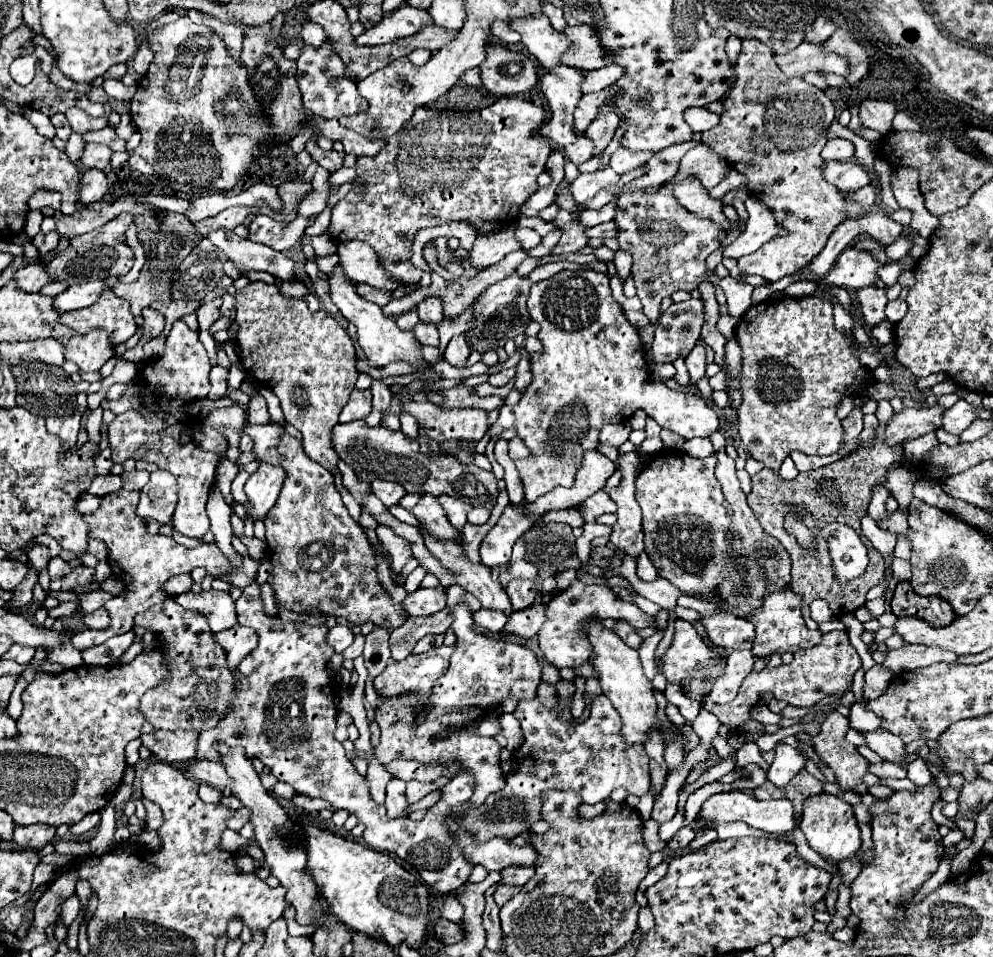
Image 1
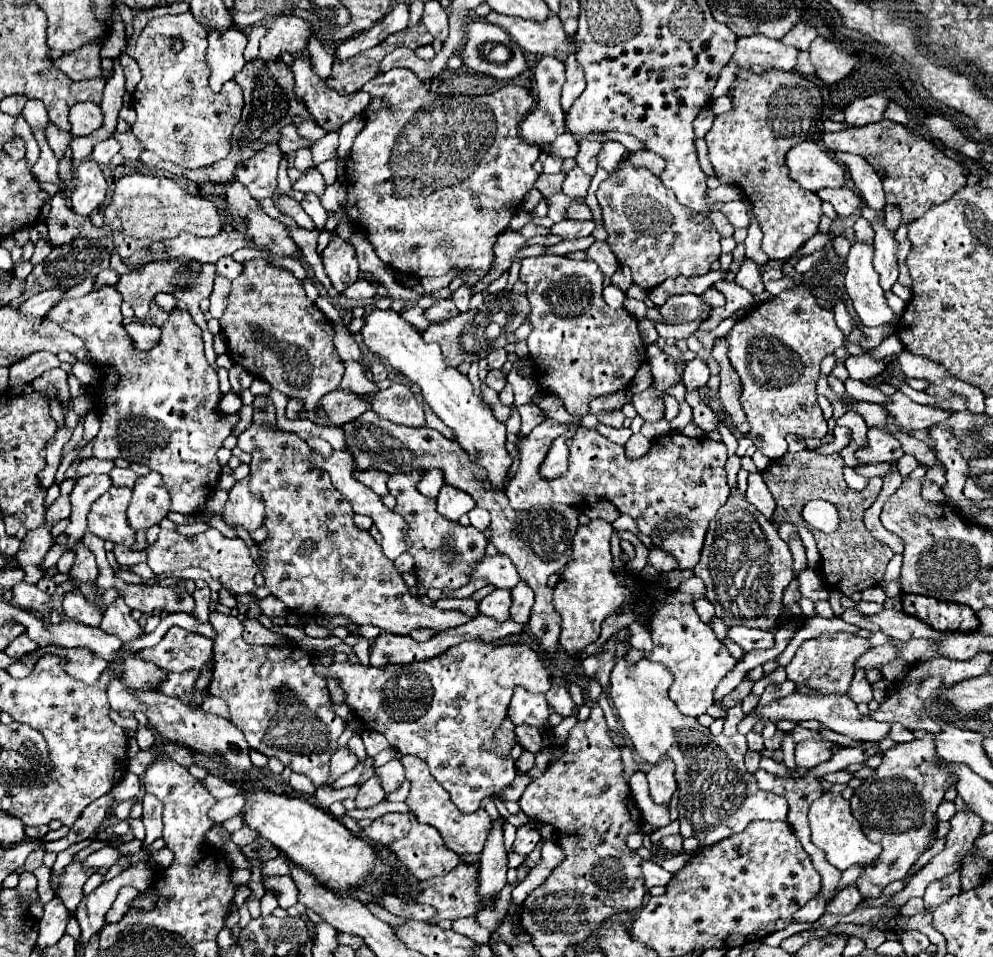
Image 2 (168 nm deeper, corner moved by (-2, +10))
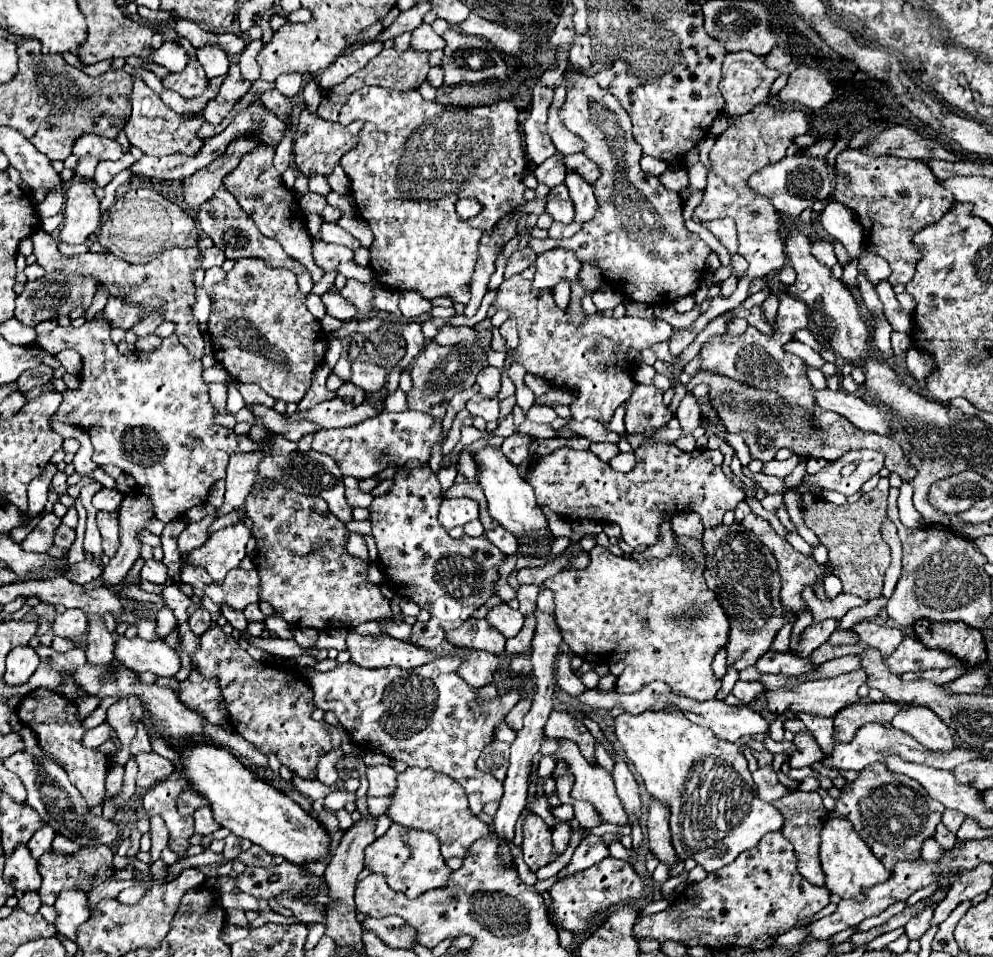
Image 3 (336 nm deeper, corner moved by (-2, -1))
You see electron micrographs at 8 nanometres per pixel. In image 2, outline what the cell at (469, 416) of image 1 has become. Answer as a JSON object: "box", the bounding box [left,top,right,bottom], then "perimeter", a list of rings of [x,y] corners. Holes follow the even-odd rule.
{"box":[368,385,424,427],"perimeter":[[[390,385],[388,389],[378,391],[374,397],[368,397],[372,403],[372,411],[380,417],[408,425],[408,427],[424,427],[424,405],[416,399],[408,385]]]}

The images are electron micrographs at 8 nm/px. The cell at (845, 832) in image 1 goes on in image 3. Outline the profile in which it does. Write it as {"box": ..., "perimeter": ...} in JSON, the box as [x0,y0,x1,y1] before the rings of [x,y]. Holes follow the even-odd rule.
{"box":[820,818,892,900],"perimeter":[[[844,818],[828,820],[820,836],[822,836],[820,864],[826,876],[826,888],[832,894],[850,900],[864,900],[868,888],[872,888],[876,882],[884,882],[892,878],[892,872],[886,872],[884,864],[870,852],[870,848],[866,848],[866,842],[858,836],[858,832],[854,832],[848,820]]]}

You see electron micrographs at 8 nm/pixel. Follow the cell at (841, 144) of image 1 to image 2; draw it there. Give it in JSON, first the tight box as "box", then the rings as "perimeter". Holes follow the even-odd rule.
{"box":[822,119,967,221],"perimeter":[[[888,119],[840,133],[824,133],[822,141],[834,151],[848,151],[864,157],[882,179],[886,201],[902,209],[902,221],[922,217],[930,207],[948,201],[966,187],[967,171],[962,162],[948,157],[932,141],[912,133],[908,127]]]}

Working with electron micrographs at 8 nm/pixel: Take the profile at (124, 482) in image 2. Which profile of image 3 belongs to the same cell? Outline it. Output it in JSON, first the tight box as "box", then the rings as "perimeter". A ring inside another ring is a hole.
{"box":[92,488,122,512],"perimeter":[[[102,488],[92,498],[94,508],[96,510],[104,510],[104,512],[116,512],[120,502],[122,502],[122,494],[118,490],[108,490],[108,488]]]}

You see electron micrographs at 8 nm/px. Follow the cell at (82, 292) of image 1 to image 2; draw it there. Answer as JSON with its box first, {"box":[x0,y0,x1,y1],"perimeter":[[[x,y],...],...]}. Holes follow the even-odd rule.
{"box":[20,289,68,317],"perimeter":[[[46,289],[46,293],[36,293],[20,305],[20,313],[28,317],[46,317],[46,313],[66,295],[66,291],[68,289]]]}

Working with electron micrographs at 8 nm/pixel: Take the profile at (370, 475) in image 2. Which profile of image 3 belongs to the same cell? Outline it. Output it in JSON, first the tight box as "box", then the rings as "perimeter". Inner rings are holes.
{"box":[344,478,372,508],"perimeter":[[[344,478],[344,496],[346,496],[346,502],[350,504],[350,508],[368,508],[372,504],[372,494],[366,494],[358,488],[358,480],[354,478]]]}

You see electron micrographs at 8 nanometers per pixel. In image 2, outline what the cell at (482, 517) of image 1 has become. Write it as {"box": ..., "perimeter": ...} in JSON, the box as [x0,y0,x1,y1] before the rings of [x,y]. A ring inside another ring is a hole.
{"box":[468,507,490,531],"perimeter":[[[474,507],[470,513],[468,513],[468,517],[470,517],[470,525],[472,527],[476,527],[478,531],[486,531],[486,527],[488,527],[488,523],[490,523],[490,513],[486,513],[486,509],[478,509],[478,507]]]}

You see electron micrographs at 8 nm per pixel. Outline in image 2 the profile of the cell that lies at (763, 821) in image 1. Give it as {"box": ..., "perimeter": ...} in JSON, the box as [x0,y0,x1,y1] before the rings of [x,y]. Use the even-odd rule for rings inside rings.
{"box":[610,651,788,845],"perimeter":[[[628,651],[616,661],[610,673],[610,699],[642,761],[654,765],[662,755],[668,755],[676,763],[676,781],[682,793],[678,805],[680,835],[698,837],[700,845],[714,845],[744,831],[754,819],[784,821],[788,815],[786,799],[760,791],[754,777],[744,767],[744,753],[748,749],[746,737],[740,733],[732,737],[714,737],[708,727],[702,727],[694,717],[682,715],[676,709],[668,697],[672,673],[664,665],[652,663],[646,657],[628,665],[626,655]]]}

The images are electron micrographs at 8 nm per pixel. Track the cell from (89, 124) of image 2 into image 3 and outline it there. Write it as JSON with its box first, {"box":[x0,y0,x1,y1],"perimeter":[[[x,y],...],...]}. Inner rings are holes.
{"box":[74,134,122,160],"perimeter":[[[84,134],[74,144],[76,156],[96,156],[98,160],[120,160],[122,146],[116,140],[98,136],[98,134]]]}

